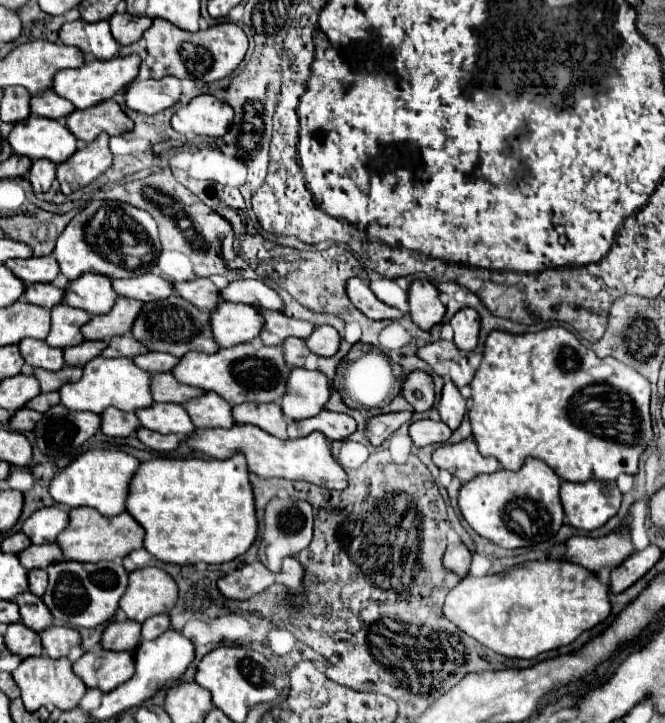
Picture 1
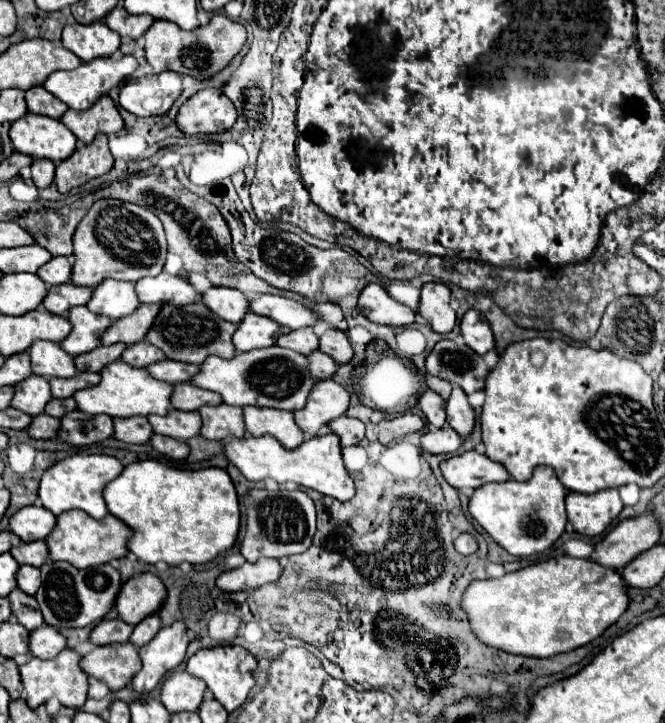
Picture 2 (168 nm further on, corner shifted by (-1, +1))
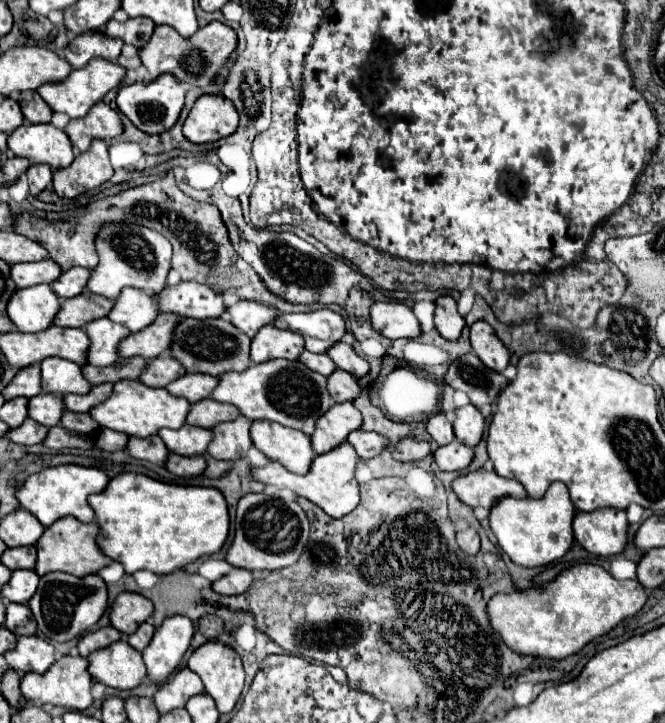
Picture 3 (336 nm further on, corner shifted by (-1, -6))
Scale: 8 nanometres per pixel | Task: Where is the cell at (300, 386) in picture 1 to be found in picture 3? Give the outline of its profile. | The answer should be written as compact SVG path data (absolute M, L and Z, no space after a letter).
M334 404L320 420L316 422L316 430L312 434L312 446L316 454L324 454L346 442L348 434L362 426L362 414L354 408L354 404Z

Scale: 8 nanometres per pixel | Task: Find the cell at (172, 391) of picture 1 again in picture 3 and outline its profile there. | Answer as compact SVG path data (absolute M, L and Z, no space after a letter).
M202 400L202 402L196 402L192 404L192 410L186 418L186 422L190 426L200 426L200 428L214 428L216 424L220 422L228 422L228 420L236 420L240 416L240 410L232 404L222 404L222 402L216 402L216 400Z

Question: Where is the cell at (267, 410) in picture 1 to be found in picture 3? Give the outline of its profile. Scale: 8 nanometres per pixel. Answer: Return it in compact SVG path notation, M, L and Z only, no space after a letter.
M252 422L250 436L254 446L270 460L280 462L294 474L304 474L316 458L310 438L294 428L286 428L276 422Z

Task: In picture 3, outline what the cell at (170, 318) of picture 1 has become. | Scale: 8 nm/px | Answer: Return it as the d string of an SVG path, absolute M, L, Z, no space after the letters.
M184 318L174 332L170 354L186 368L186 372L200 372L210 376L222 376L224 372L244 372L250 366L250 338L240 332L232 322L224 318L194 320Z

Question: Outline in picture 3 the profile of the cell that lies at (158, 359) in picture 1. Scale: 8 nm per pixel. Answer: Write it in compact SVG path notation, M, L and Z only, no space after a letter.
M184 374L182 378L174 380L172 384L166 386L166 390L174 396L182 396L188 398L188 402L196 404L204 398L212 396L212 390L216 388L218 380L212 376L204 376L204 374Z

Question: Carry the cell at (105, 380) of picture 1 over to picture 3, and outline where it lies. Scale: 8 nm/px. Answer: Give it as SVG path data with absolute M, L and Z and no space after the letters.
M120 380L114 384L112 396L94 406L90 410L90 416L104 428L124 432L128 436L138 436L138 438L148 438L158 434L160 428L172 428L178 430L190 412L190 402L184 398L172 396L166 388L148 388L138 380Z

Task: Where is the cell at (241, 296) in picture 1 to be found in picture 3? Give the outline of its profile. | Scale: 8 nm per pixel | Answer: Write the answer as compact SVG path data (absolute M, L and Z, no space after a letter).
M328 308L308 312L308 314L280 314L276 326L282 330L300 332L306 340L306 350L324 354L328 348L342 340L346 334L344 318Z

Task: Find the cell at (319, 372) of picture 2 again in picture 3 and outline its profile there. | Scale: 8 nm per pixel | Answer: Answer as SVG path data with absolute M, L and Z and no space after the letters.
M334 370L328 378L328 392L330 392L330 396L334 398L336 404L354 402L360 396L358 378L344 372L344 370Z

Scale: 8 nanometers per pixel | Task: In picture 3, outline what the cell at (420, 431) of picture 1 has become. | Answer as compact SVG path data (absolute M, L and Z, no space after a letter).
M458 440L446 444L446 446L440 446L436 452L434 452L434 460L436 464L442 468L442 470L448 470L448 472L458 472L458 470L466 470L470 466L474 458L474 450L460 444Z

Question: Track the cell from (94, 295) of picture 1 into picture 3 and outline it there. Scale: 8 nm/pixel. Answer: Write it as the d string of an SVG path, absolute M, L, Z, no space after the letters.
M124 288L118 300L114 300L114 308L108 318L130 328L132 332L140 332L152 324L158 314L160 308L154 294L136 288Z

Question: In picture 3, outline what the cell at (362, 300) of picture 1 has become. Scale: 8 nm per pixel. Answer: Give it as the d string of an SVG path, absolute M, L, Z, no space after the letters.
M376 302L370 310L372 326L386 338L418 338L420 322L402 302Z

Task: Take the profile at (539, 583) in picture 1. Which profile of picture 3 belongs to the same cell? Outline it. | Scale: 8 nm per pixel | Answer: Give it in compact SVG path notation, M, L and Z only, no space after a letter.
M578 564L562 572L546 588L496 594L488 602L492 628L518 654L566 658L582 650L592 638L606 634L622 620L642 610L648 596L638 580L616 580L602 566Z

